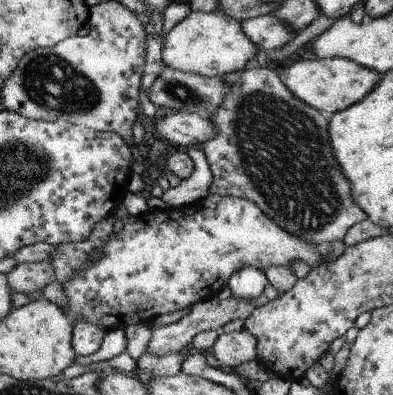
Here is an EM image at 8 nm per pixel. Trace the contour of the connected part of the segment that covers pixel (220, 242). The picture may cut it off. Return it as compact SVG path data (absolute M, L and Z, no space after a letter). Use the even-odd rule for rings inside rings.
M210 192L204 199L177 209L148 210L133 222L129 221L121 232L113 231L104 247L104 256L80 271L77 277L62 284L70 304L65 314L74 323L89 321L105 332L139 322L147 325L161 314L217 297L221 290L227 288L233 274L241 269L253 267L264 273L269 267L292 270L295 262L305 262L313 269L331 261L324 257L315 243L282 229L252 200Z

